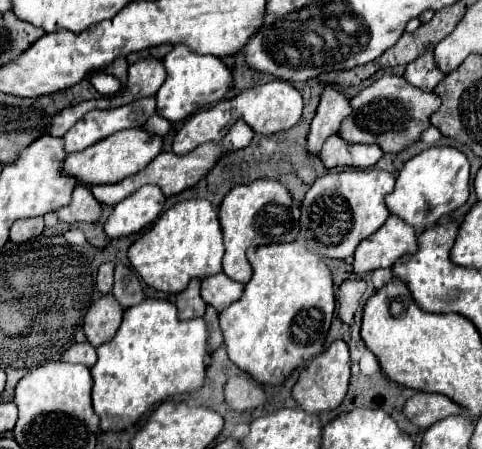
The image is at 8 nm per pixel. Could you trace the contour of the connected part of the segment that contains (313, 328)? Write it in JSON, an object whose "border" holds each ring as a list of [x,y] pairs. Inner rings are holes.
{"border":[[[296,241],[256,247],[250,249],[246,257],[254,273],[252,279],[244,285],[242,297],[220,313],[220,329],[224,335],[224,345],[228,349],[230,361],[248,375],[252,375],[258,383],[280,385],[294,369],[298,369],[300,365],[304,365],[322,351],[334,315],[332,273],[320,255],[308,251],[302,243]]]}

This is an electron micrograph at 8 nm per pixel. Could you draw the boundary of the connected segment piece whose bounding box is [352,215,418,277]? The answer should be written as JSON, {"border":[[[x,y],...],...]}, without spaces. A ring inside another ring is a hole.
{"border":[[[388,217],[386,223],[366,237],[354,253],[354,275],[362,277],[380,267],[392,267],[402,255],[416,253],[416,231],[400,217]]]}

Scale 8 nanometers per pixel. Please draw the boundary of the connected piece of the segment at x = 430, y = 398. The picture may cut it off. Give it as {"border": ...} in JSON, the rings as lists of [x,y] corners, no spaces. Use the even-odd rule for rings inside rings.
{"border":[[[416,393],[404,405],[404,415],[422,429],[434,425],[436,421],[444,417],[460,415],[462,411],[464,409],[458,407],[454,401],[450,401],[444,395],[436,395],[436,393]]]}

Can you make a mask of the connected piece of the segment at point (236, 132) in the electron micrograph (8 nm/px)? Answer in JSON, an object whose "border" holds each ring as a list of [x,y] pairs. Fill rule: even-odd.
{"border":[[[238,121],[222,141],[224,151],[230,153],[230,151],[236,151],[236,149],[242,149],[252,141],[252,137],[254,137],[254,131],[244,121]]]}

